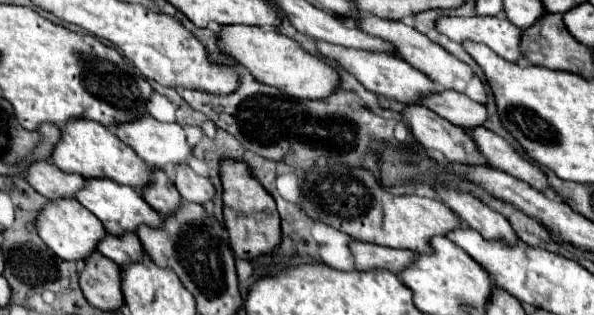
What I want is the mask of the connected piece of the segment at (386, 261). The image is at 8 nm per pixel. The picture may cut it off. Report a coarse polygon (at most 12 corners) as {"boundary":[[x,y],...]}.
{"boundary":[[352,240],[356,270],[398,274],[416,258],[410,250]]}

